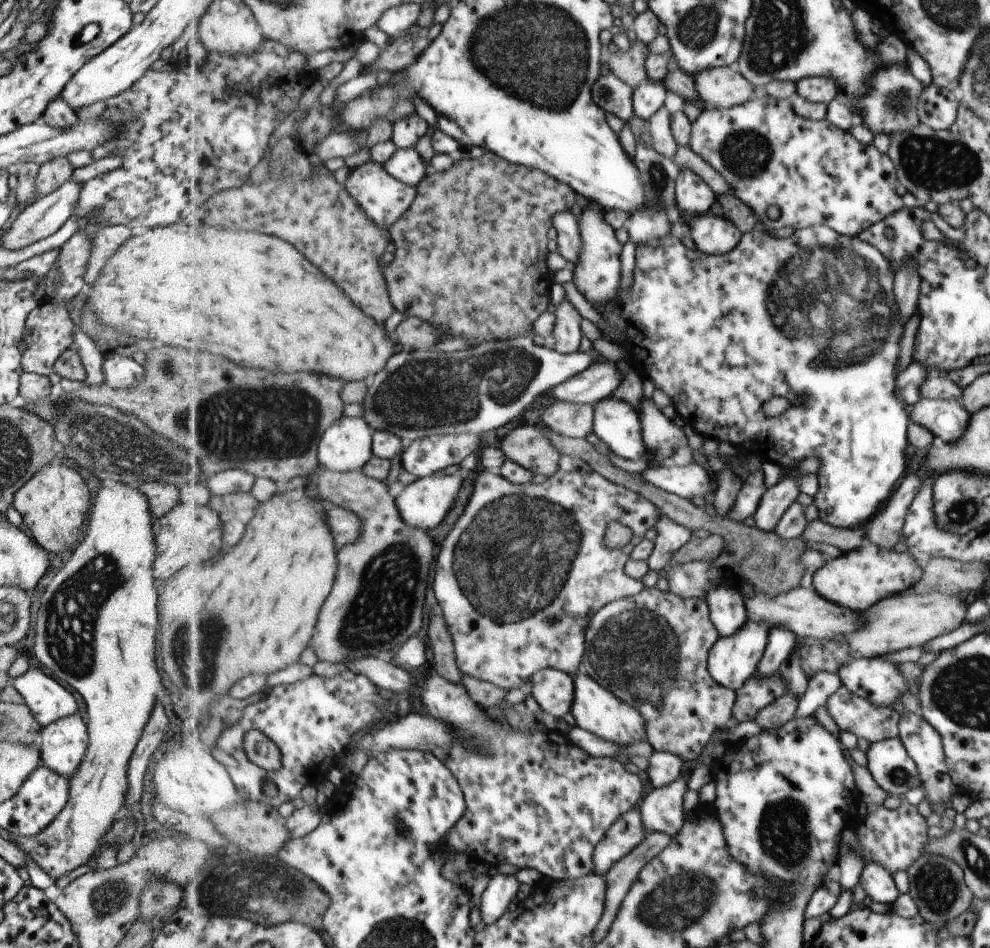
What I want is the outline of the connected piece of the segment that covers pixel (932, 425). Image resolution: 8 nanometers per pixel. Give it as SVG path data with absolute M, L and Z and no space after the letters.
M921 399L908 408L909 420L925 427L936 441L955 443L967 429L968 412L955 399Z

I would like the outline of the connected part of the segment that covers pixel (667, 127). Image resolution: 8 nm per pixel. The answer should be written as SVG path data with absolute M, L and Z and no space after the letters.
M661 107L648 122L648 130L651 133L653 148L659 154L674 158L679 148L672 129L672 114L665 107Z

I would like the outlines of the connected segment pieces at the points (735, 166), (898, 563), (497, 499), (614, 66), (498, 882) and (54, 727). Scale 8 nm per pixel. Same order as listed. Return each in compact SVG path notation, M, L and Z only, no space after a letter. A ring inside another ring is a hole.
M760 91L757 97L745 104L730 109L711 108L701 112L692 124L690 147L725 177L732 189L731 192L753 210L759 226L773 233L779 228L793 228L793 230L799 231L817 225L827 225L839 234L852 237L868 229L872 224L879 223L891 215L892 212L899 211L901 208L901 198L893 192L895 190L895 165L886 154L881 154L872 144L867 146L859 144L853 138L851 131L835 126L828 118L822 121L814 121L799 116L790 99L778 99L764 91ZM773 205L779 208L779 216L775 221L771 221L771 218L767 216L769 206Z
M867 542L851 552L829 559L814 573L813 584L828 601L861 614L888 596L910 591L922 574L923 568L907 551L898 552Z
M573 455L562 456L560 469L543 483L513 484L513 481L507 480L500 473L484 470L477 476L472 487L474 491L469 496L465 514L461 516L461 520L455 522L455 528L451 530L449 538L445 538L441 556L438 555L437 557L439 570L437 570L434 582L435 597L443 610L454 638L459 668L463 674L467 673L475 678L489 681L506 691L523 688L533 675L545 669L557 669L568 672L572 676L577 675L584 664L584 656L588 652L586 630L593 616L607 604L622 598L635 596L645 590L645 586L639 579L634 579L627 574L626 564L629 562L633 549L645 539L645 534L652 528L656 528L657 521L662 516L660 509L644 496L628 489L625 485L614 483L600 472L597 472L587 461ZM615 521L623 522L623 524L629 526L634 535L633 540L625 548L613 550L605 546L604 538L608 524Z
M632 38L632 41L630 47L625 46L624 49L611 53L606 63L611 72L635 89L649 77L646 60L651 52L647 43L637 38Z
M491 871L490 882L480 898L481 920L485 925L495 924L509 910L511 902L521 897L521 883L515 875L497 875Z
M75 712L46 724L40 733L39 764L69 780L88 745L86 724Z

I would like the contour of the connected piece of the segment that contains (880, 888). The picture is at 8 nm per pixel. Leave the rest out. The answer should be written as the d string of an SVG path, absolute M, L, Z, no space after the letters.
M867 863L862 868L858 884L872 901L882 902L889 906L900 895L891 879L891 873L877 863Z

